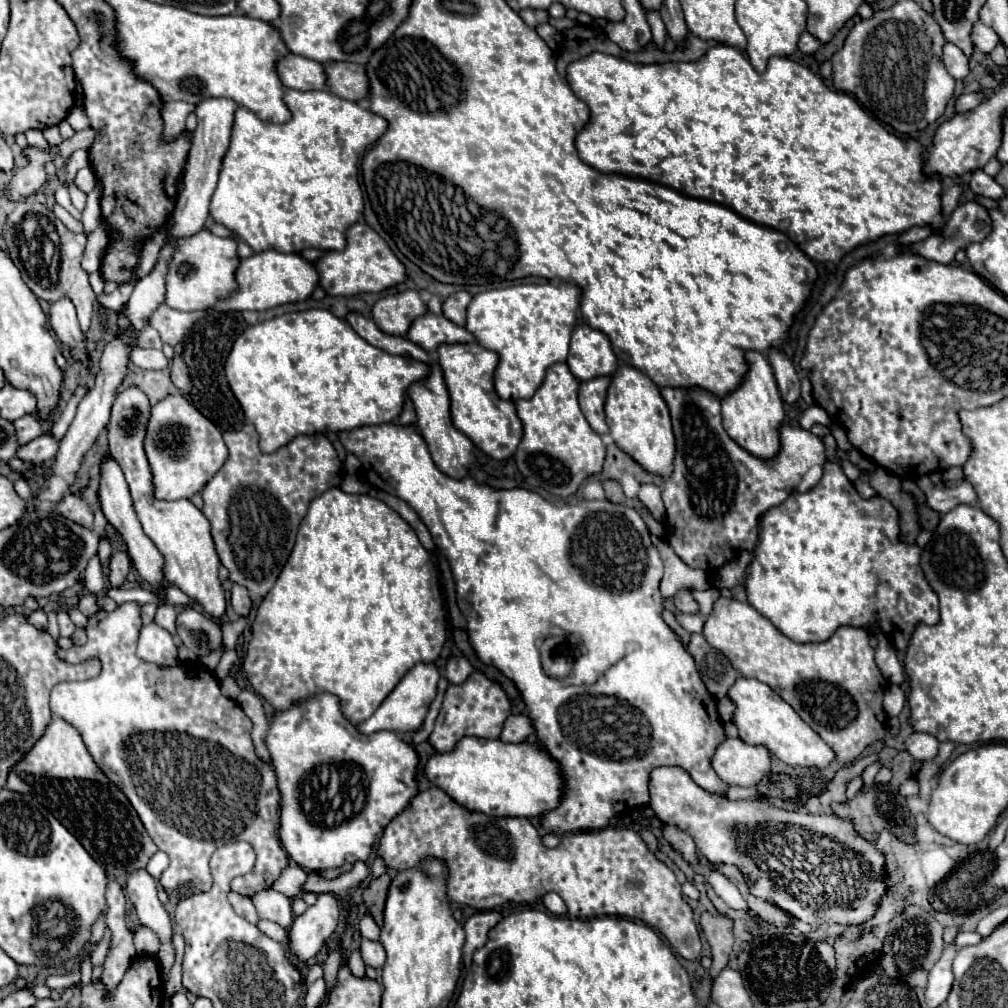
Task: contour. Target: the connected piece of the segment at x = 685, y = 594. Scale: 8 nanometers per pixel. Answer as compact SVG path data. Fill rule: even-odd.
M680 590L680 592L676 592L674 604L676 604L676 608L678 608L680 612L686 612L686 614L696 614L696 612L698 612L698 604L696 604L696 600L692 598L690 590Z

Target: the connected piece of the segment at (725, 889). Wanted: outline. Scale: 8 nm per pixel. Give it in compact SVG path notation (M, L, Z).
M718 871L711 872L710 876L708 876L708 884L712 886L712 890L714 890L730 908L734 908L734 910L748 910L748 906L746 906L744 898L740 896L738 888Z

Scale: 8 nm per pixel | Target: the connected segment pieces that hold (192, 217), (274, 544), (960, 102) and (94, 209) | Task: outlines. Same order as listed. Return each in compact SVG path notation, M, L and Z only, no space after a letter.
M206 98L196 106L198 128L192 138L194 148L190 148L188 162L184 168L184 192L178 196L178 202L172 214L174 236L192 236L194 232L200 232L204 228L204 222L208 220L208 206L218 182L222 156L226 154L226 148L230 144L230 124L234 124L236 108L238 104L230 98Z
M244 424L242 430L238 432L226 432L224 442L230 450L230 456L226 464L220 468L220 472L204 486L202 498L204 498L204 516L210 520L212 526L212 538L216 544L216 552L220 556L222 566L228 568L230 580L236 584L242 584L250 590L252 606L256 608L268 590L274 586L278 574L282 572L292 548L294 548L294 538L298 532L298 526L302 518L308 512L308 506L312 498L320 496L328 488L334 488L340 484L340 460L330 444L330 440L324 434L304 434L296 436L278 452L274 454L264 454L258 448L258 432L252 424Z
M978 91L962 94L957 98L955 103L956 113L973 110L984 100L984 98L985 96Z
M96 178L96 186L88 194L86 208L82 210L82 224L84 224L84 234L86 236L90 236L94 232L94 228L100 226L100 222L102 222L102 216L100 216L100 196L102 196L102 184Z

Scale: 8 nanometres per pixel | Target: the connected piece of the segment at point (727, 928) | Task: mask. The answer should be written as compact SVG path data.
M704 912L700 916L700 928L712 946L712 968L710 968L710 976L714 978L728 964L728 954L732 952L734 943L734 922L726 916L712 916L708 912Z

